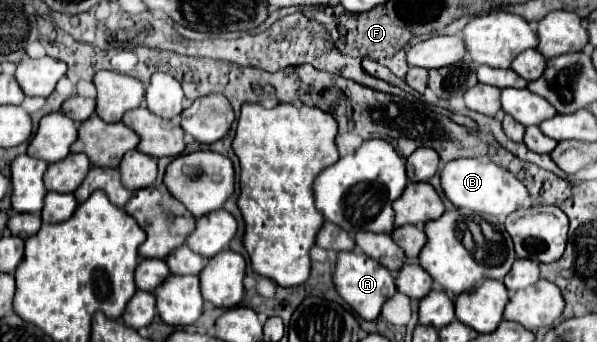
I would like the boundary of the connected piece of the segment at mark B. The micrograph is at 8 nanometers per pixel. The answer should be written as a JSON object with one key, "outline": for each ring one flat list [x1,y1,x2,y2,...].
{"outline":[[455,159,441,171,441,187,445,197,457,209,471,209,477,213,489,213,493,217,507,217,509,213,529,207,529,189,509,169,503,169,487,159]]}

